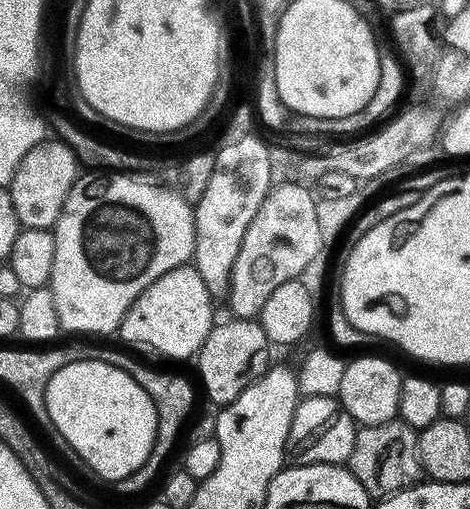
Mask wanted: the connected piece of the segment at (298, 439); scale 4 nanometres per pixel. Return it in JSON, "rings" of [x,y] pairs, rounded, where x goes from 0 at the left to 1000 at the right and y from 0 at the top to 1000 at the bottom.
{"rings":[[[643,780],[619,817],[619,849],[611,849],[606,898],[626,916],[723,916],[740,910],[747,880],[755,880],[762,843],[762,831],[728,802],[717,782]]]}

